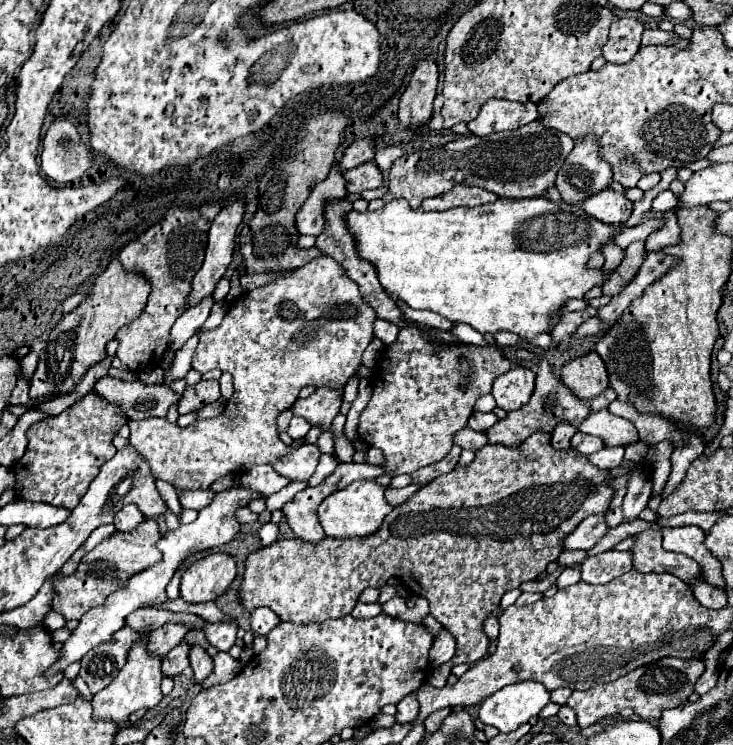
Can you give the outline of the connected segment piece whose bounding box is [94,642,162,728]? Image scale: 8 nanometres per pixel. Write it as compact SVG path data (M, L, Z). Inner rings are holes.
M146 642L136 644L130 650L130 654L128 654L126 666L112 680L112 684L106 686L104 690L100 690L94 696L94 720L110 720L118 728L122 724L128 724L130 722L130 714L134 714L136 710L142 710L142 708L146 708L146 710L154 708L162 700L160 682L162 682L160 660L146 652Z

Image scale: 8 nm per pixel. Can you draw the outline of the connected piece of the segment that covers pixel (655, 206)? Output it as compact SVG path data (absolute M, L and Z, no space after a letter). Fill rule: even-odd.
M670 190L660 192L660 194L654 198L654 202L652 202L652 210L654 210L656 214L668 212L668 210L672 210L672 208L676 208L676 206L678 206L678 198L676 198Z

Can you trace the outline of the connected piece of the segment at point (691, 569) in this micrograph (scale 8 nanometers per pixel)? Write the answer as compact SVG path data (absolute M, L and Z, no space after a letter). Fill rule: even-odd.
M656 530L636 534L632 552L634 568L640 572L670 572L684 582L688 582L688 578L700 578L700 566L684 554L666 552L662 548L662 534Z

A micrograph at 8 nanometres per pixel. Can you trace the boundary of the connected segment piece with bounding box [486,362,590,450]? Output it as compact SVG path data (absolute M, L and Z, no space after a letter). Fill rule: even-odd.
M542 362L536 372L536 386L534 386L530 402L526 406L522 406L520 410L508 412L506 418L500 418L486 432L486 436L490 438L490 444L502 444L506 448L518 450L530 434L534 434L538 430L550 434L560 422L568 422L570 426L580 428L580 424L588 418L588 414L590 414L590 406L572 394L572 390L562 382L562 378L554 374L554 370L548 362Z

